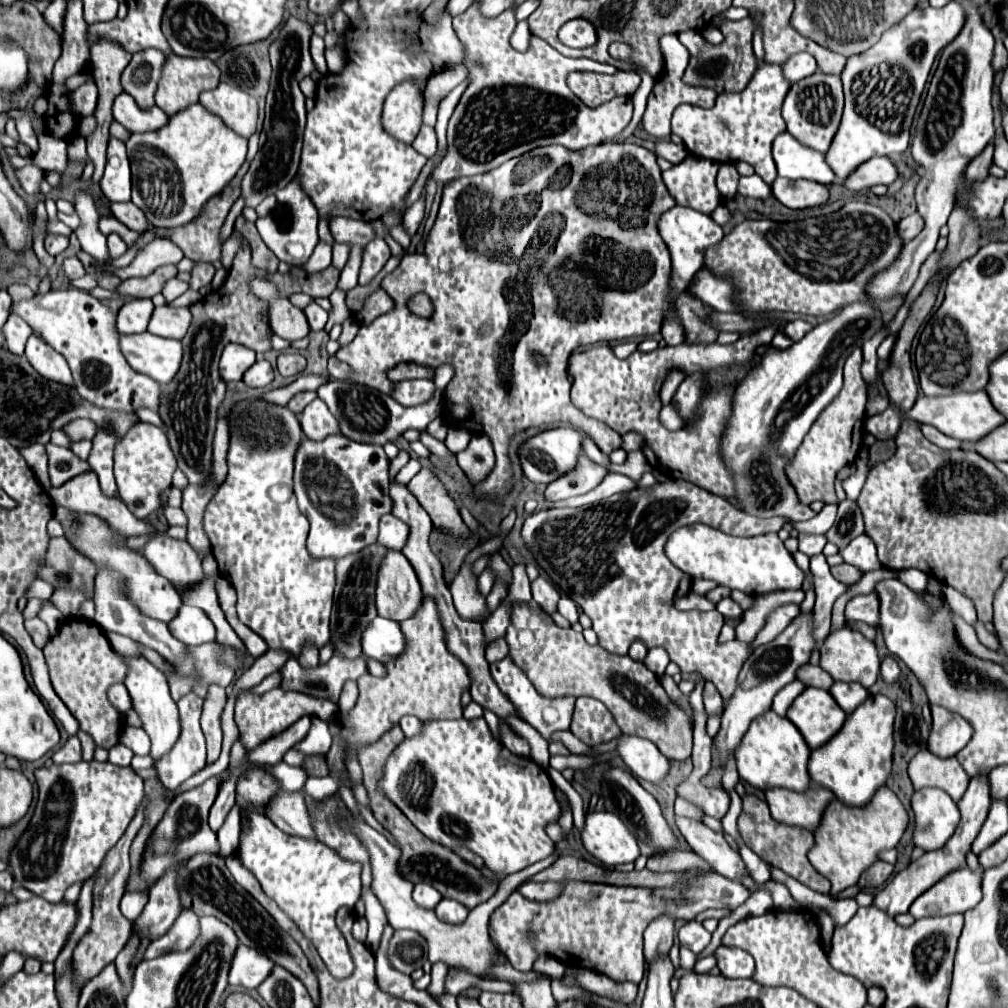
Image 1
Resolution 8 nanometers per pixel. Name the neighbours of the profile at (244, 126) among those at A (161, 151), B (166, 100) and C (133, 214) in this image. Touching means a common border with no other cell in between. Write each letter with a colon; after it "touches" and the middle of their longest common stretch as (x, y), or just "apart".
A: touches (222, 120)
B: touches (207, 90)
C: apart

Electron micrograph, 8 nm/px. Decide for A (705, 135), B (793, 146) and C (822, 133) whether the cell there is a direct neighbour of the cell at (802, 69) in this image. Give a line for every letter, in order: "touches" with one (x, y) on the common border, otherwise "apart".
A: touches (784, 75)
B: apart
C: touches (805, 78)

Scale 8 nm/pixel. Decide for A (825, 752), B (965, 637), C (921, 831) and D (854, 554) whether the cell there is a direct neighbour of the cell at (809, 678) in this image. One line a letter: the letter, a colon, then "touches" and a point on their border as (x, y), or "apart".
A: apart
B: apart
C: apart
D: apart

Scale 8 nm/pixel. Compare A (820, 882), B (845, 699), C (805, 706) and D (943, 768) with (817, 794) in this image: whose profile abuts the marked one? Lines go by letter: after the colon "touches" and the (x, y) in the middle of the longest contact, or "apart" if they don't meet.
A: touches (782, 821)
B: apart
C: apart
D: apart

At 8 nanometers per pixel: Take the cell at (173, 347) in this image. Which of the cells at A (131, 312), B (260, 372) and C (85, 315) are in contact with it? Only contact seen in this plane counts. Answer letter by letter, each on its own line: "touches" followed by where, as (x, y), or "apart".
A: touches (133, 333)
B: apart
C: touches (130, 365)

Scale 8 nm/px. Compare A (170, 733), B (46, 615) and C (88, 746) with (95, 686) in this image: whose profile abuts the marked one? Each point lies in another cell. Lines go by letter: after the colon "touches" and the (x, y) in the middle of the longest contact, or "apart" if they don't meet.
A: touches (126, 668)
B: touches (58, 629)
C: touches (89, 735)

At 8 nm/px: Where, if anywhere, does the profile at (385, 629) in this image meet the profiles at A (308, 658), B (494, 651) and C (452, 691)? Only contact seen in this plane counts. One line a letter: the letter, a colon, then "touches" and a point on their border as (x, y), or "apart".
A: apart
B: apart
C: touches (405, 645)

